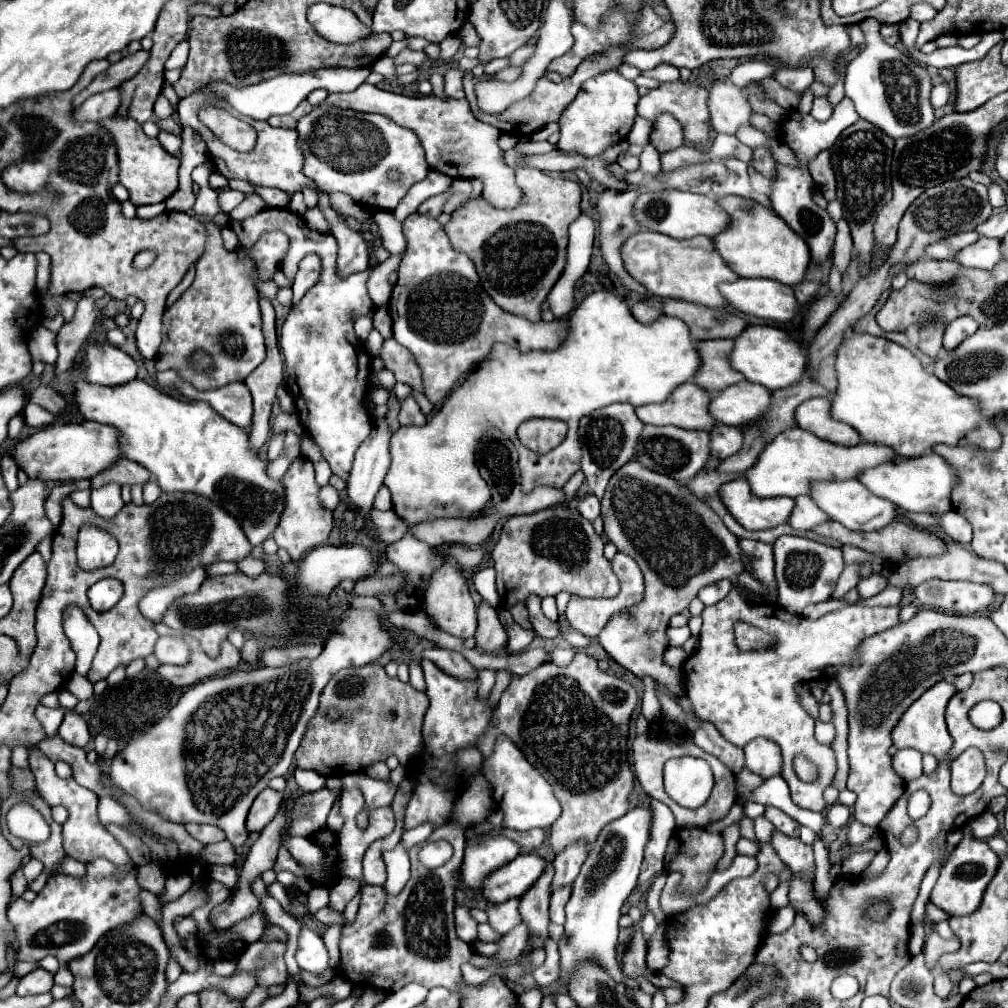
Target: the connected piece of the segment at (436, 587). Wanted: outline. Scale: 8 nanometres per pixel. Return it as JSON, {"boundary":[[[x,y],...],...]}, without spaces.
{"boundary":[[[442,564],[430,578],[428,588],[424,592],[424,602],[422,602],[426,614],[436,622],[436,626],[452,636],[458,638],[470,638],[474,636],[476,630],[476,604],[472,600],[470,588],[462,576],[462,570],[456,564]]]}

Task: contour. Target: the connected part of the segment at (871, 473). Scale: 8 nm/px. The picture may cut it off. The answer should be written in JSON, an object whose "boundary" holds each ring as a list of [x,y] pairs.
{"boundary":[[[928,452],[920,458],[902,458],[900,462],[890,462],[884,466],[876,466],[872,470],[864,470],[858,478],[872,490],[876,496],[888,498],[890,502],[896,502],[906,512],[920,512],[920,514],[932,514],[940,518],[948,510],[952,510],[952,490],[958,484],[956,470],[938,454]]]}

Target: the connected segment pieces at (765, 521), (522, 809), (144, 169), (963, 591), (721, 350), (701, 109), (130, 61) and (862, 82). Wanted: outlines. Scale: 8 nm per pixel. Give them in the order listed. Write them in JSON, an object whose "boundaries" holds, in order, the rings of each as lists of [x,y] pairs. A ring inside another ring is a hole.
{"boundaries":[[[[746,478],[724,484],[720,496],[732,516],[748,530],[768,530],[786,524],[796,506],[792,498],[756,498]]],[[[496,738],[494,752],[488,758],[484,758],[480,772],[492,786],[492,800],[496,808],[502,808],[506,828],[518,832],[526,832],[532,828],[550,828],[560,818],[562,808],[556,796],[552,794],[552,786],[544,782],[542,774],[534,770],[534,766],[524,758],[524,754],[510,738]]],[[[111,117],[102,120],[102,126],[114,136],[118,162],[120,162],[120,184],[130,192],[130,202],[134,206],[164,202],[178,188],[178,166],[180,160],[170,156],[156,138],[148,138],[142,126],[130,117]]],[[[926,580],[914,590],[914,594],[924,606],[934,606],[936,610],[948,610],[966,616],[988,610],[996,600],[996,594],[988,584],[974,584],[964,580]],[[936,588],[940,594],[934,594]]],[[[704,340],[698,342],[698,346],[702,356],[700,374],[694,378],[698,386],[704,386],[712,396],[718,396],[724,388],[744,380],[744,376],[730,366],[730,352],[734,348],[732,340]]],[[[694,80],[664,82],[658,88],[652,88],[646,96],[640,98],[640,102],[638,102],[638,116],[646,118],[646,120],[650,120],[654,124],[660,114],[670,114],[682,126],[686,142],[706,148],[708,146],[708,138],[710,138],[710,124],[708,124],[710,122],[710,114],[708,114],[706,98],[708,98],[706,86],[702,86],[702,84],[694,82]]],[[[140,50],[140,52],[132,54],[132,56],[124,56],[120,62],[112,64],[112,66],[108,68],[108,72],[96,76],[96,78],[92,80],[92,84],[90,84],[84,92],[80,92],[80,94],[74,98],[74,106],[82,106],[82,102],[84,102],[86,98],[90,98],[92,94],[104,92],[104,90],[114,88],[114,86],[120,86],[122,82],[134,78],[134,76],[142,70],[142,66],[148,62],[148,58],[150,58],[150,52],[146,52],[146,50]]],[[[868,18],[866,22],[866,48],[848,62],[846,74],[846,96],[854,102],[860,118],[880,126],[888,136],[902,138],[916,134],[924,126],[934,122],[934,108],[928,98],[922,96],[922,80],[930,78],[928,70],[912,62],[900,46],[888,46],[880,36],[880,22]]]]}

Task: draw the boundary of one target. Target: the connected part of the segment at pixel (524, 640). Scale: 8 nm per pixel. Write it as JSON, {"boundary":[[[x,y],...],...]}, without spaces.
{"boundary":[[[498,608],[498,614],[500,614],[500,620],[504,622],[504,628],[508,630],[508,652],[510,654],[518,654],[518,652],[524,652],[530,642],[534,640],[532,634],[528,634],[528,630],[522,630],[520,626],[516,626],[516,622],[512,622],[512,616],[508,614],[506,608]]]}

